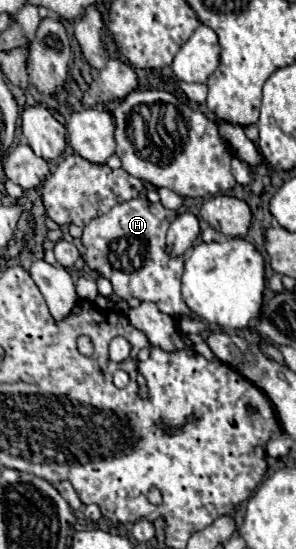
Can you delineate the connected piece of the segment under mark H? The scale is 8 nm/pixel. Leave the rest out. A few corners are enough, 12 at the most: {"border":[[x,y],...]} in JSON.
{"border":[[116,204],[82,234],[86,264],[114,298],[190,316],[184,258],[166,252],[178,214]]}

